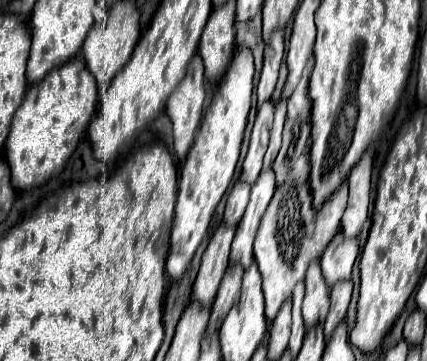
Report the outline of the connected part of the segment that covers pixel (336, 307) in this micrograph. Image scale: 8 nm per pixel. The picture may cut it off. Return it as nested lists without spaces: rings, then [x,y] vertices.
[[[341,281],[331,291],[331,309],[329,309],[329,315],[327,315],[327,321],[325,321],[325,339],[327,341],[329,341],[331,333],[335,331],[335,327],[347,315],[347,307],[349,307],[349,301],[351,301],[351,287],[353,287],[351,281]]]

